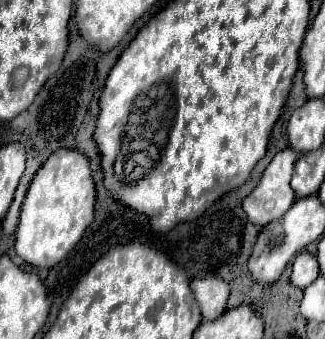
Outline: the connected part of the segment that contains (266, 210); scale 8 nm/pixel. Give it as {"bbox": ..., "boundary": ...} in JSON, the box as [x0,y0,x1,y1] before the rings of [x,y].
{"bbox":[242,149,298,227],"boundary":[[[292,149],[276,153],[262,173],[258,187],[244,199],[242,207],[254,225],[264,227],[292,207],[294,191],[290,187],[290,177],[296,159],[298,153]]]}

